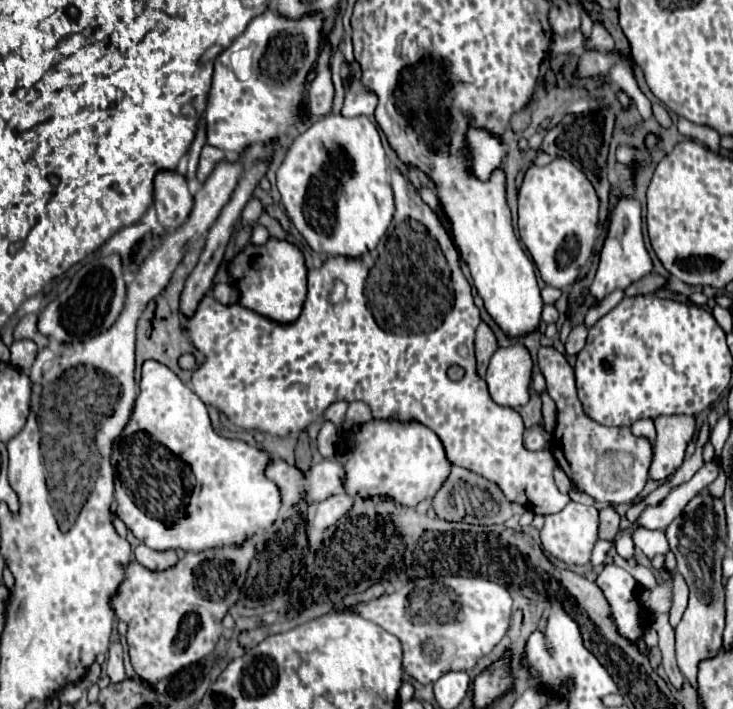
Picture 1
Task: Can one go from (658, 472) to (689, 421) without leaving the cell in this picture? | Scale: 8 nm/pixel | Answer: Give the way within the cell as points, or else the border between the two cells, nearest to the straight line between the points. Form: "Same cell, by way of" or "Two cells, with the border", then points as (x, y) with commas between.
Same cell, by way of (657, 467)

